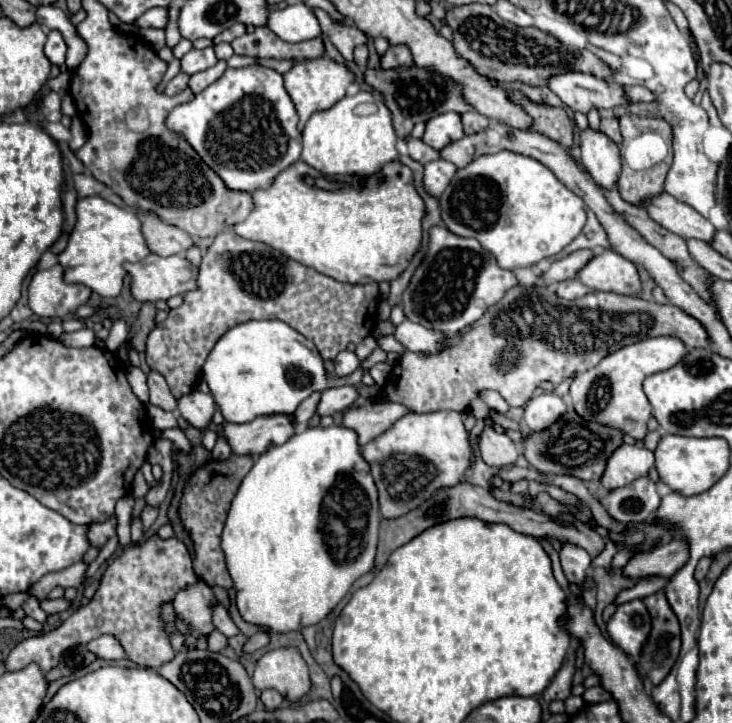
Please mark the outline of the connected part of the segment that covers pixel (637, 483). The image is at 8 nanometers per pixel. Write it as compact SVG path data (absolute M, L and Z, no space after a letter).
M639 477L633 483L609 491L601 497L609 515L621 523L647 521L659 507L659 495L655 483L649 477Z

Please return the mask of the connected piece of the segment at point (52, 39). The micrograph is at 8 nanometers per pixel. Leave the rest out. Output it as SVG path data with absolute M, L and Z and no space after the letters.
M53 29L47 35L47 43L45 43L45 55L53 65L63 65L65 63L65 53L67 53L67 43L63 39L63 35Z

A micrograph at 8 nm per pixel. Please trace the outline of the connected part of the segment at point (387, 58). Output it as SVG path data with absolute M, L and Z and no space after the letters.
M399 45L399 47L389 47L389 51L381 57L381 67L383 69L403 69L403 67L411 67L413 59L407 47Z

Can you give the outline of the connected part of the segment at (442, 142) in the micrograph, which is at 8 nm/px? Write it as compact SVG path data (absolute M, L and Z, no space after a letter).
M441 113L439 117L433 117L431 121L427 121L423 143L439 151L451 141L459 141L461 137L463 137L463 125L461 125L459 113Z

